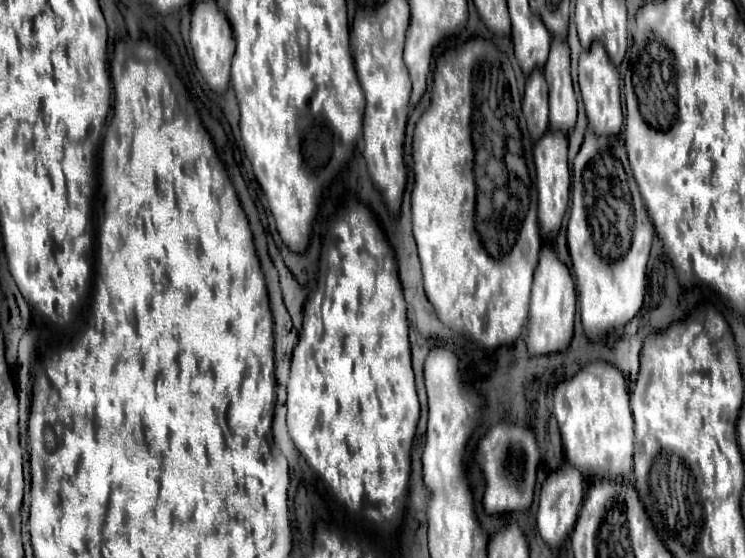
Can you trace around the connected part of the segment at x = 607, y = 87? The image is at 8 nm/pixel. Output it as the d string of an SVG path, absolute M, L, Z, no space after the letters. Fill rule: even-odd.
M593 43L593 47L583 51L579 57L579 89L585 103L589 129L595 135L619 135L623 125L619 71L615 63L609 63L609 55L605 55L605 47L601 47L601 43Z

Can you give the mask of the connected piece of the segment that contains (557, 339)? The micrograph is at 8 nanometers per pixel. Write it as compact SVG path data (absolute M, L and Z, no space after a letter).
M551 245L543 247L539 265L535 269L533 291L531 291L529 335L527 335L527 349L531 355L545 355L545 353L557 353L567 349L573 335L575 303L577 303L577 295L575 295L575 283L569 267L559 259L557 251Z

